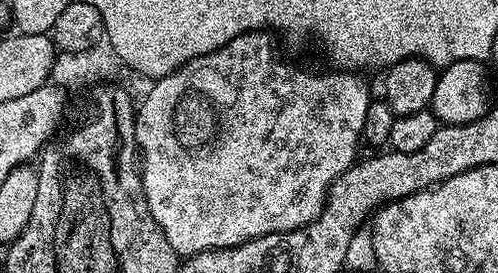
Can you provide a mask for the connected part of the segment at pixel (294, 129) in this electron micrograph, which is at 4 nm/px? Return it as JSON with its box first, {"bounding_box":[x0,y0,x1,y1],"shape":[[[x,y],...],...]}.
{"bounding_box":[133,30,371,256],"shape":[[[250,30],[247,34],[235,36],[235,40],[231,40],[228,46],[199,56],[183,64],[175,72],[156,79],[150,85],[153,87],[146,92],[145,99],[136,107],[133,123],[139,151],[141,184],[149,205],[149,214],[160,228],[167,244],[171,244],[171,248],[179,256],[198,254],[204,250],[231,248],[259,236],[303,228],[321,214],[322,208],[325,207],[325,197],[329,195],[330,184],[358,161],[357,142],[359,144],[362,141],[363,124],[371,101],[369,86],[361,79],[364,77],[353,72],[316,74],[313,70],[292,66],[277,55],[273,38],[272,33],[263,30]]]}

